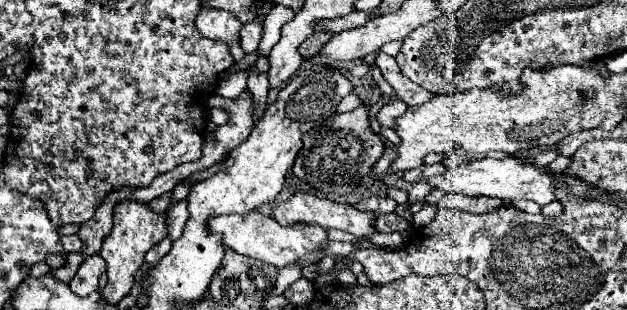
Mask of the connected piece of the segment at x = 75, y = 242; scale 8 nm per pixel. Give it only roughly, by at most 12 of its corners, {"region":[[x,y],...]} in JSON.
{"region":[[63,236],[65,252],[82,253],[83,238]]}

